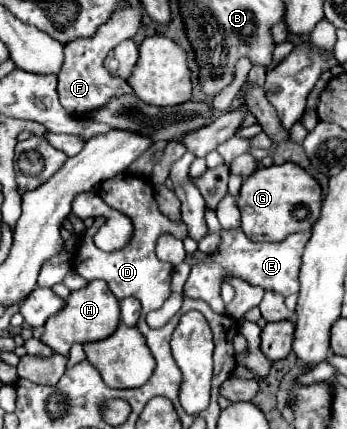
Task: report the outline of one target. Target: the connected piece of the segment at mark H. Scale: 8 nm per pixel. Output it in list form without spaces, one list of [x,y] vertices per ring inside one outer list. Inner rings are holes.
[[[93,281],[85,289],[73,291],[71,297],[67,299],[65,309],[61,309],[61,313],[57,313],[55,317],[51,317],[45,323],[41,341],[45,345],[49,345],[55,353],[61,353],[61,355],[67,357],[73,343],[81,343],[83,345],[83,343],[101,341],[101,339],[113,335],[119,323],[121,323],[119,301],[111,293],[111,289],[105,285],[105,281]]]

